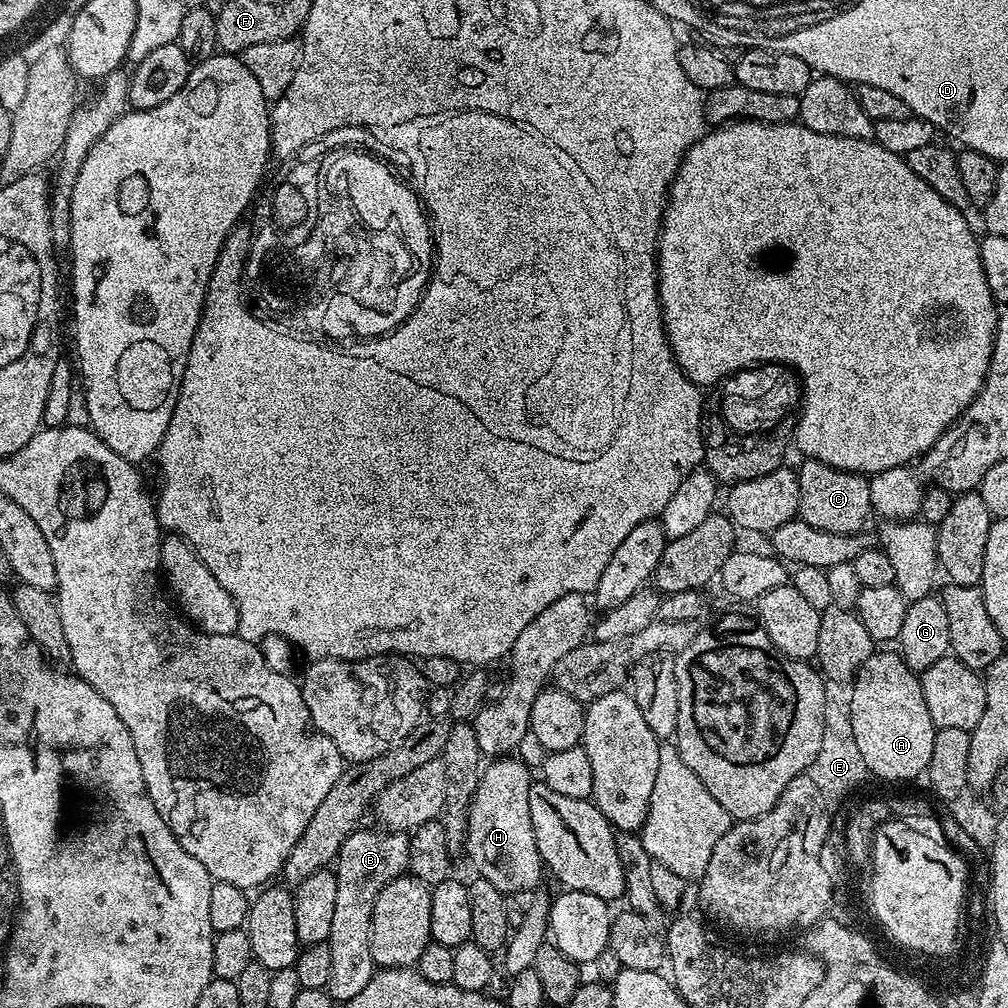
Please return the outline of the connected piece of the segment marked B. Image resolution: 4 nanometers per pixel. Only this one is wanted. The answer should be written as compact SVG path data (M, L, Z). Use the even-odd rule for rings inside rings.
M361 827L351 832L346 842L342 842L334 861L338 899L334 905L334 923L330 925L326 941L331 955L330 982L326 991L337 1002L355 998L377 971L378 965L370 954L370 918L374 914L374 902L388 883L408 872L409 833L375 827Z

